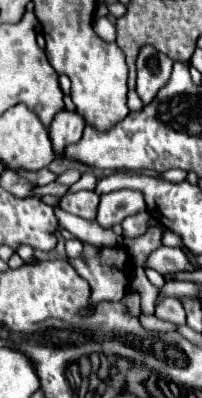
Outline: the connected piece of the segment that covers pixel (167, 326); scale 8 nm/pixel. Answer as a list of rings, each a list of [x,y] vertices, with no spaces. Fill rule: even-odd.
[[[141,312],[141,314],[139,314],[139,320],[141,320],[141,324],[143,324],[147,330],[159,330],[159,332],[175,330],[175,326],[173,326],[171,322],[161,320],[161,318],[157,318],[155,314],[145,314],[145,312]]]

